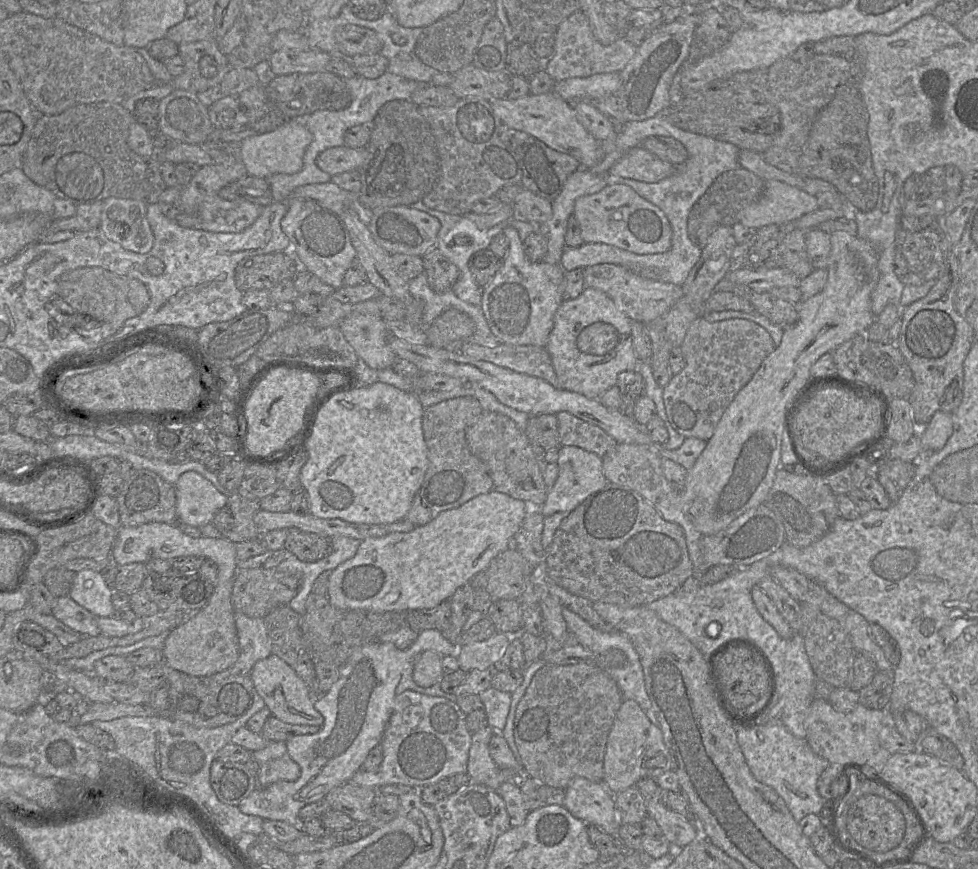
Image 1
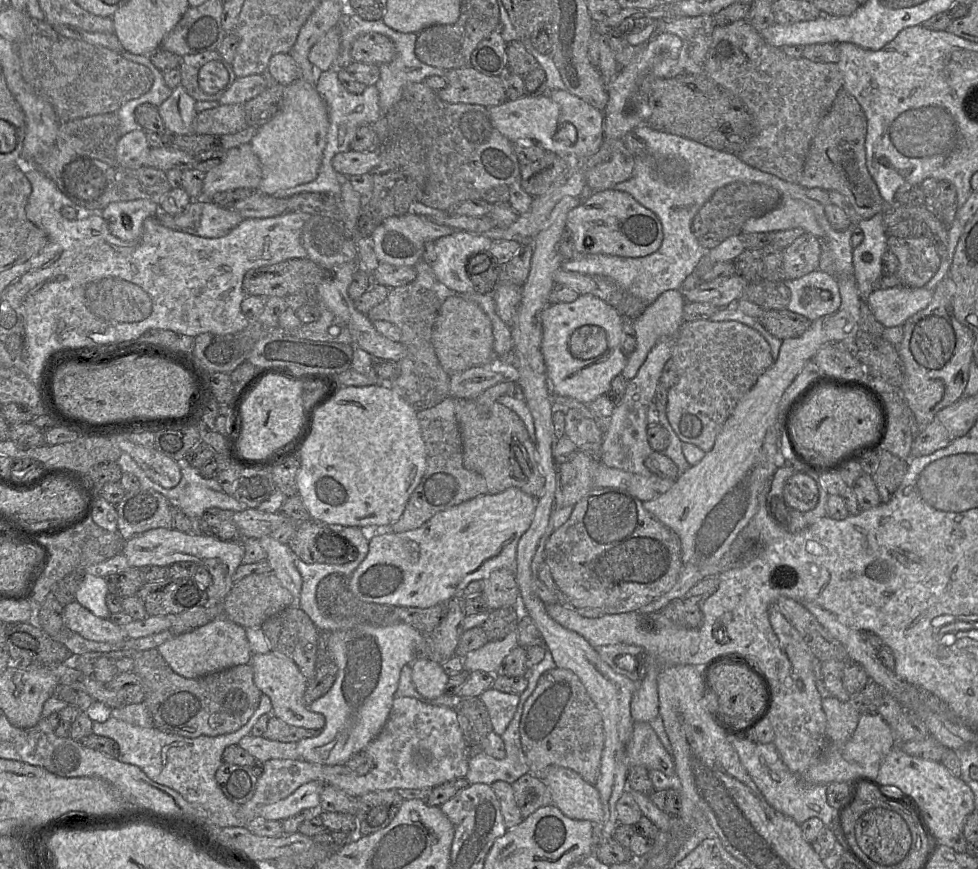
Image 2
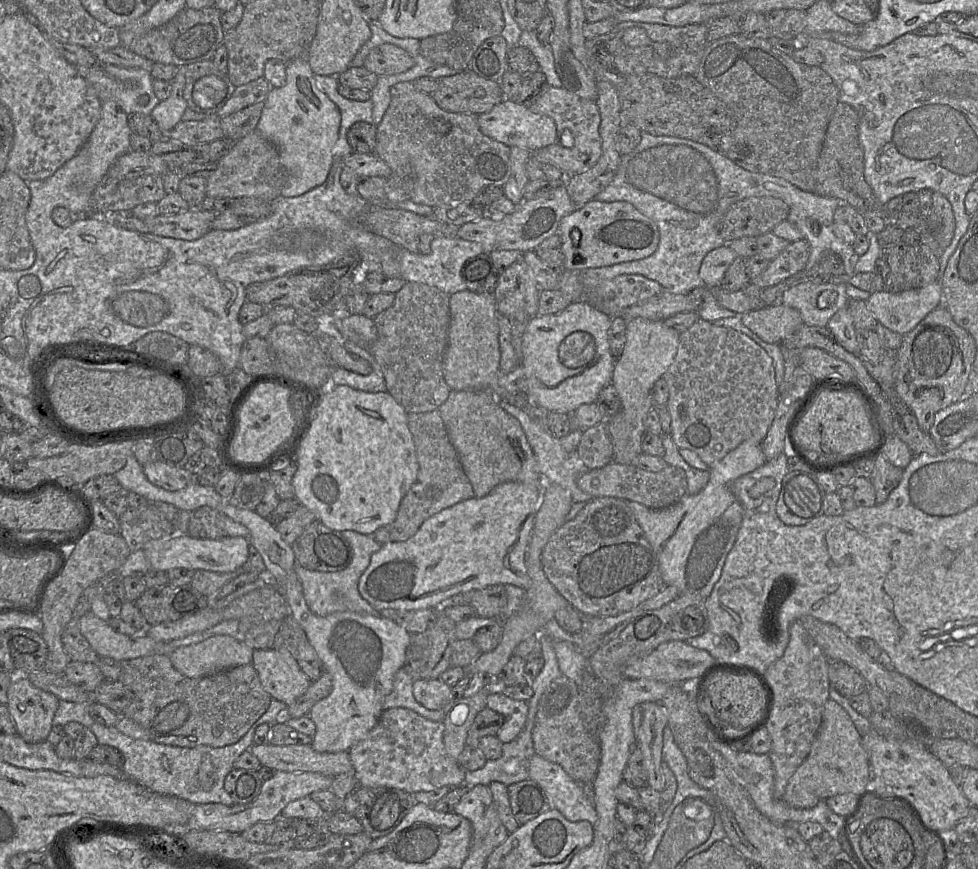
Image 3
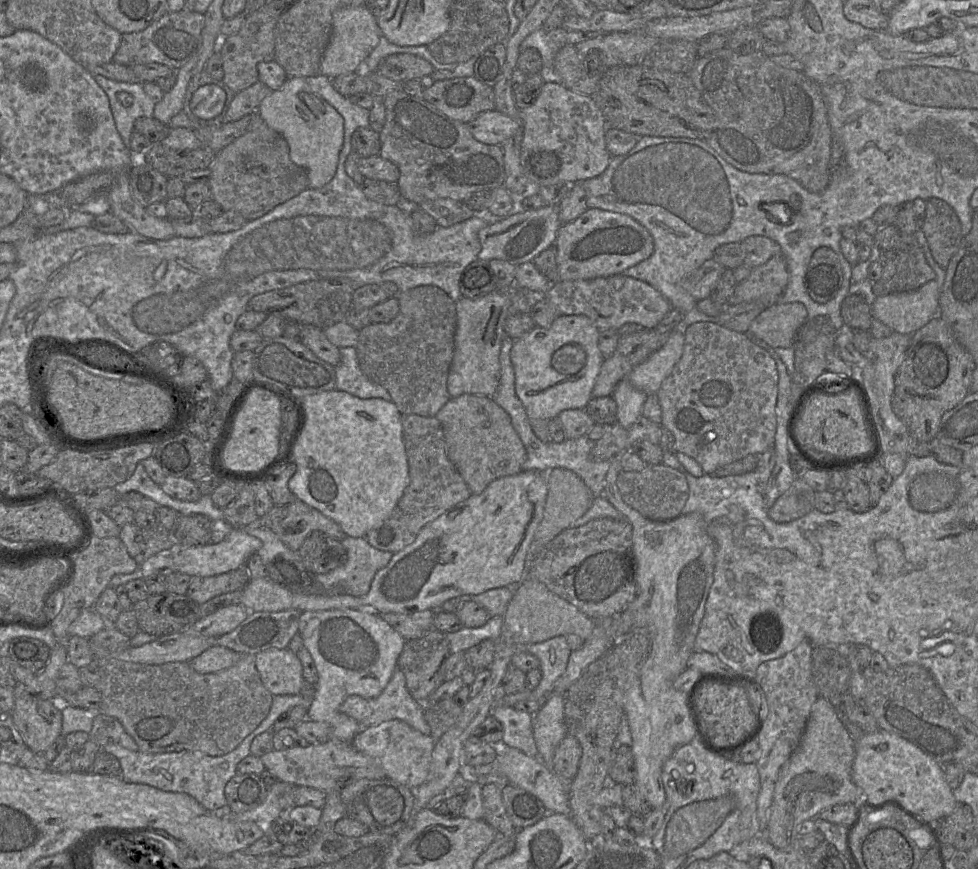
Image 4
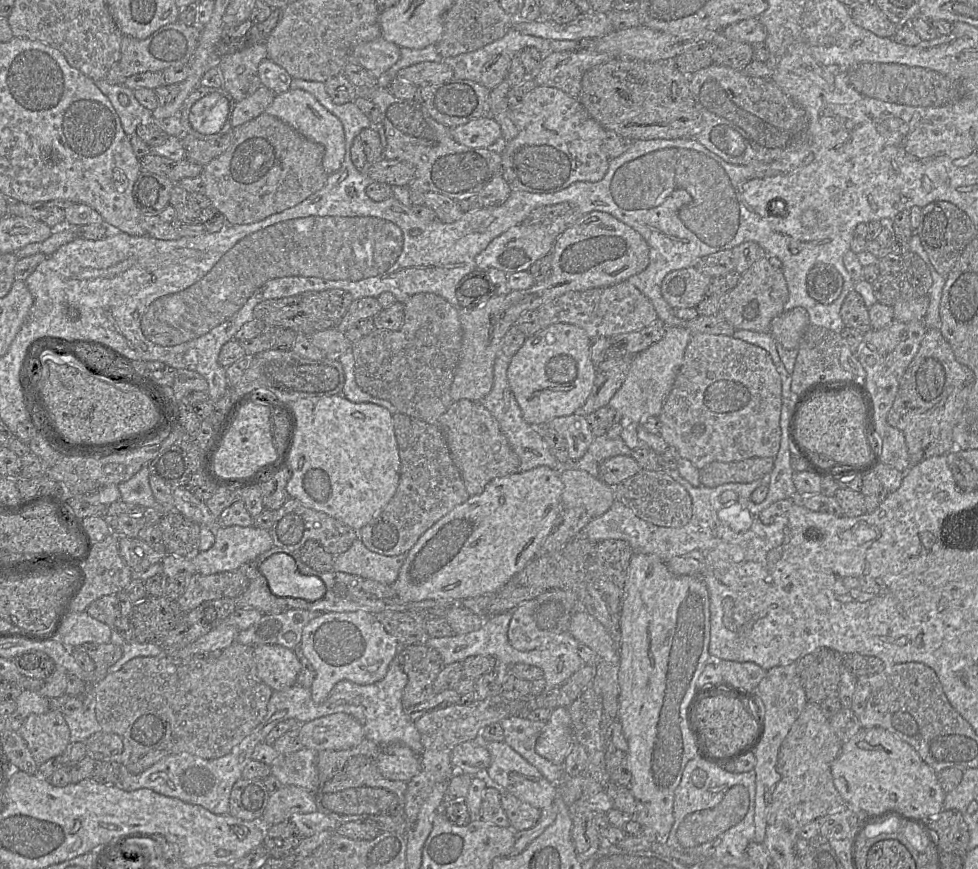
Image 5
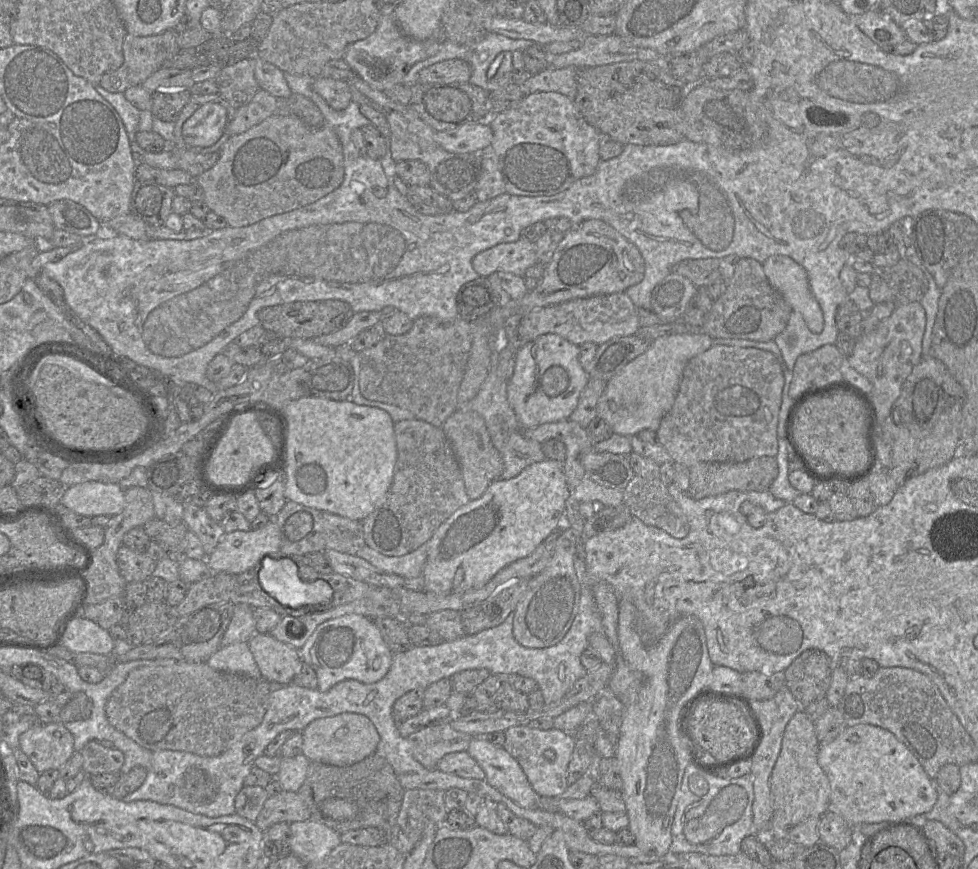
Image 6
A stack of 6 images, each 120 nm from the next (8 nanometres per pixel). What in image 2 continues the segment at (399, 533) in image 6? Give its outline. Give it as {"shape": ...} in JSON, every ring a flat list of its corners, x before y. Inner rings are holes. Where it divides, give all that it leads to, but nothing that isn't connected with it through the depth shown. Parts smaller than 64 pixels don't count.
{"shape":[[448,396,439,404,417,411,417,418,426,448,426,470,419,484,411,494,401,517,390,526,394,533,417,529,436,513,488,493,484,477,465,468,462,441,456,418,457,401]]}

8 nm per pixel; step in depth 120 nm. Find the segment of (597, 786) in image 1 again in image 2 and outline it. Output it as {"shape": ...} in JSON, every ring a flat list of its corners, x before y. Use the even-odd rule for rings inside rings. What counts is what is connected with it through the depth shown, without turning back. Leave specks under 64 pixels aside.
{"shape":[[549,766,539,778,548,787,552,804,568,818,588,820,593,824,602,821,604,811,597,788,577,772,561,766]]}

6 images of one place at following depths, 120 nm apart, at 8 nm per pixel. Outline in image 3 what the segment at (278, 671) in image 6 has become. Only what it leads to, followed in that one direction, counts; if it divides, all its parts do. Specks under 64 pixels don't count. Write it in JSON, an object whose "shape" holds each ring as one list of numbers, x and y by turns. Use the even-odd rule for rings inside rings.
{"shape":[[255,649,252,665,263,689,287,706,303,695,311,685,308,676,286,649]]}

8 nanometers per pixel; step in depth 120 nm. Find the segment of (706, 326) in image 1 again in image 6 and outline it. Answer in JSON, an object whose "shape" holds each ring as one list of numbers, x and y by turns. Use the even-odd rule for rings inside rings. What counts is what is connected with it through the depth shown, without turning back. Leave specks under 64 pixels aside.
{"shape":[[713,345,703,353,691,358,685,366,674,404,662,418,657,430,658,443,667,450,675,463,683,464,688,468,700,462,743,462,755,457,776,457,779,446,777,436,778,416,782,402,784,380,784,374,776,356,769,351,754,347]]}

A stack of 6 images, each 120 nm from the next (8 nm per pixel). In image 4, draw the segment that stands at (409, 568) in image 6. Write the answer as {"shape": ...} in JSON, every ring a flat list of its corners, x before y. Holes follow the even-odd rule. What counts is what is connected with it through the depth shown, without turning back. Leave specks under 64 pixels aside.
{"shape":[[347,535,342,543,347,550,347,562,327,573,312,575,312,582,324,588,342,587,355,597,365,596,375,574,389,563,394,553,373,547,365,537]]}

